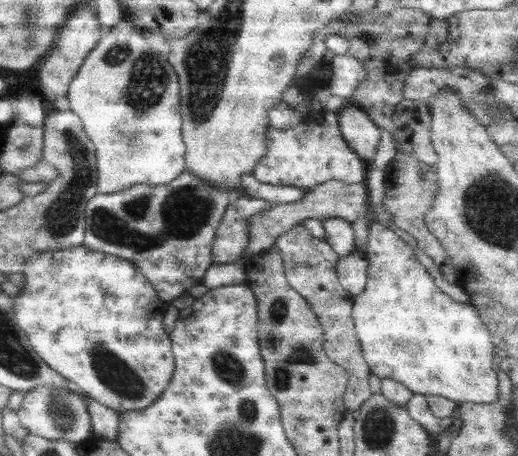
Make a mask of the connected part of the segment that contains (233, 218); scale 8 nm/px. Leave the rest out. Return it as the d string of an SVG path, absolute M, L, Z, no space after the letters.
M247 195L232 198L216 230L212 248L213 264L240 260L249 242L249 217L272 205L271 202Z

